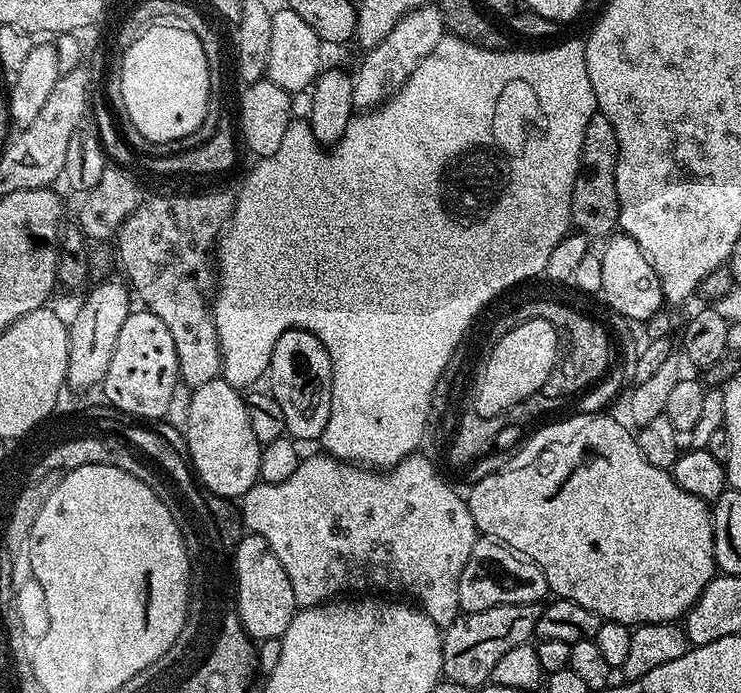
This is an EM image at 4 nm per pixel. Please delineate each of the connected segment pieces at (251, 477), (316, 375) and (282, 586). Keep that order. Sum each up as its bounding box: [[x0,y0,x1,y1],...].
[[182,378,262,496],[266,328,332,442],[234,534,298,641]]

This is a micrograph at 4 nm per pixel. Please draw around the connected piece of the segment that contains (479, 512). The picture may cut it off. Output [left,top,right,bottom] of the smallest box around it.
[466,412,717,626]

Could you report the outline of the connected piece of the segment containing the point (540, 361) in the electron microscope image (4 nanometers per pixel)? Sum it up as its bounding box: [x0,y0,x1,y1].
[476,318,560,418]

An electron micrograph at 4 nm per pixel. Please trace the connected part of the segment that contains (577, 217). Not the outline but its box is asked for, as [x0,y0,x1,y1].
[571,110,620,238]

